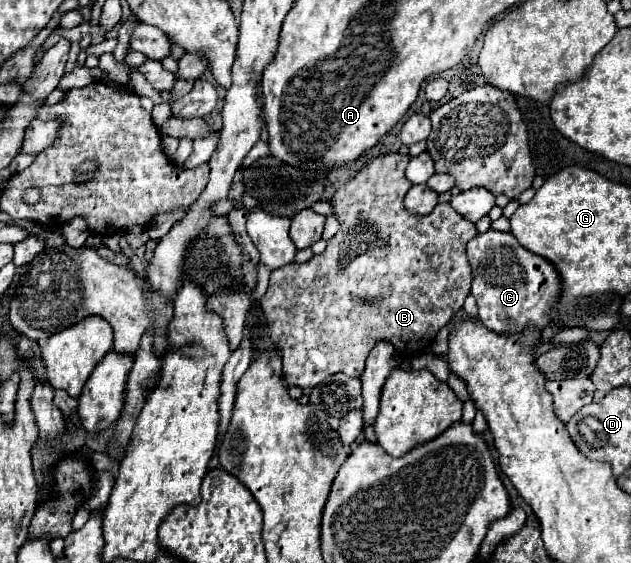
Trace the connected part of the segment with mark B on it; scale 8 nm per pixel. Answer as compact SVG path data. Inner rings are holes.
M385 154L385 156L379 156L375 158L373 162L369 162L367 166L363 166L363 170L351 178L349 182L345 182L331 198L331 204L333 204L333 216L339 220L341 228L339 232L327 240L327 248L321 256L313 256L309 262L305 264L287 264L279 270L273 270L271 272L271 280L269 280L269 290L267 294L259 300L267 320L269 320L269 328L271 328L271 336L277 338L277 344L283 352L283 374L285 374L285 380L289 386L299 386L299 388L315 388L317 384L321 384L327 376L331 374L337 374L337 372L343 372L347 376L361 376L363 374L363 368L365 368L365 360L371 352L371 348L377 344L377 342L389 342L395 346L395 350L399 354L421 354L437 336L437 332L449 324L451 316L463 308L463 302L469 294L469 288L471 288L471 266L467 262L467 256L465 256L465 246L467 242L477 234L477 228L473 222L465 220L463 216L459 216L449 203L438 203L431 214L427 216L417 216L417 214L411 214L405 210L405 204L403 204L403 198L407 194L407 190L411 188L411 182L405 178L405 168L407 168L407 162L409 162L409 156L403 156L403 154ZM367 234L375 234L377 238L377 246L373 248L365 248L365 238Z

